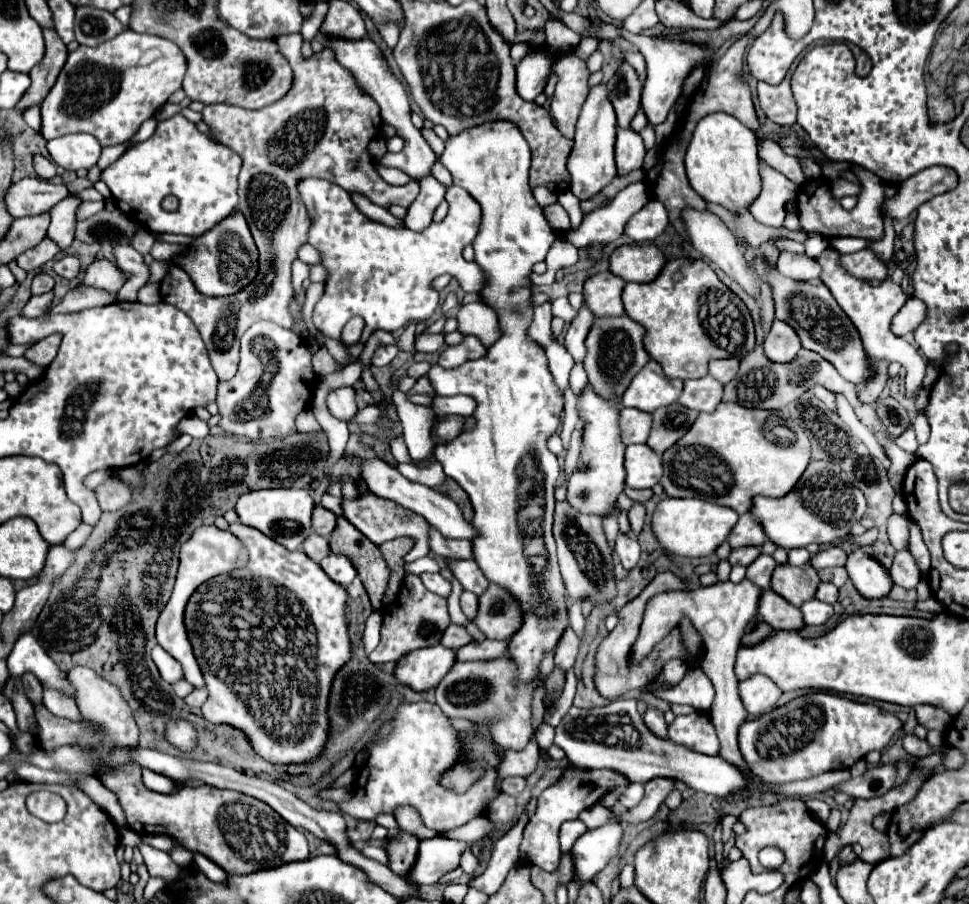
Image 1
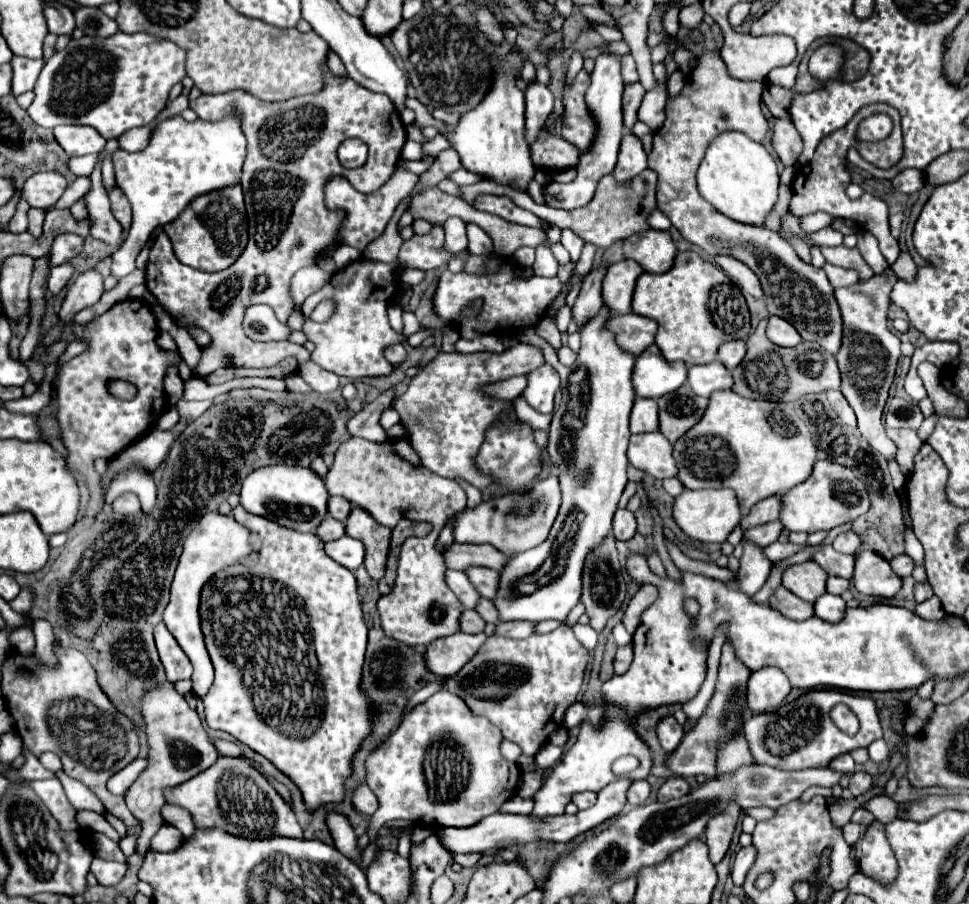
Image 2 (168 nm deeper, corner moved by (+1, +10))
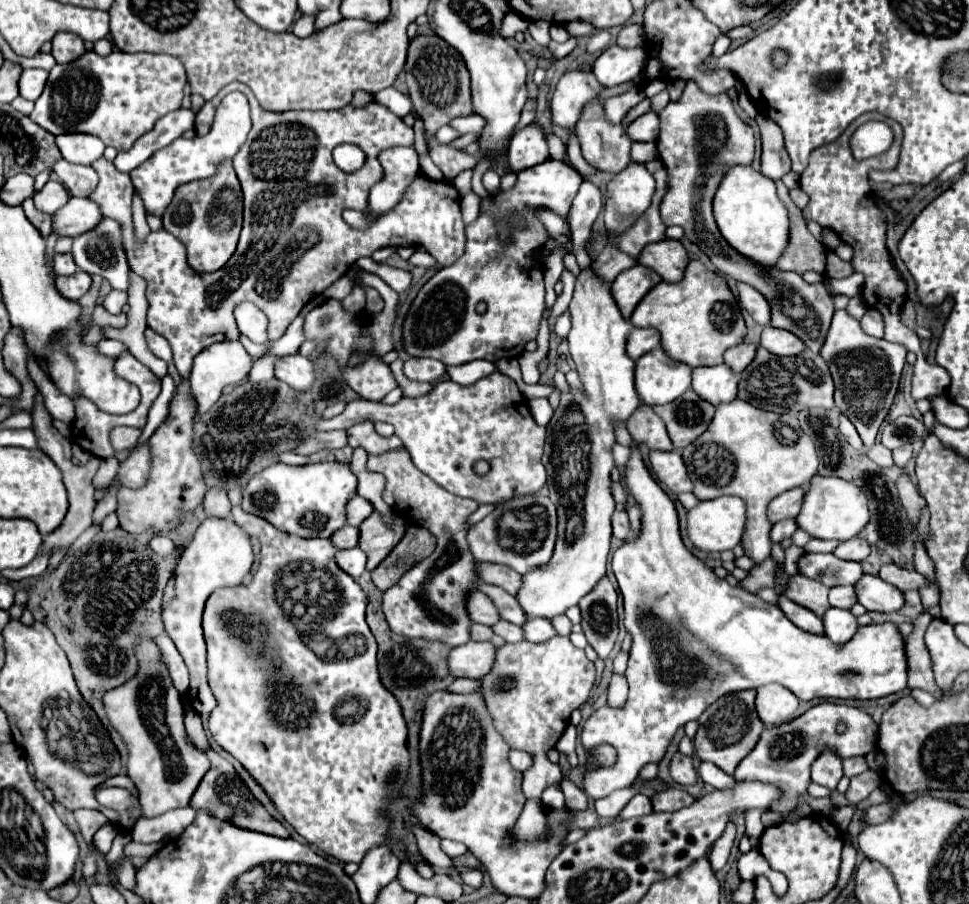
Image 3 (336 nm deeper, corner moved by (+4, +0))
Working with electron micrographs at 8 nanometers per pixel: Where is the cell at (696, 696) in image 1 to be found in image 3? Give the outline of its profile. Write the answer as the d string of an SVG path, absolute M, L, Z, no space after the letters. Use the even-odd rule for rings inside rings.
M631 444L631 456L625 464L625 486L629 494L639 504L641 510L641 530L635 538L625 540L615 552L611 560L613 574L619 582L619 590L623 594L625 604L625 628L633 636L631 644L631 656L625 676L631 678L631 690L627 704L623 708L599 708L587 722L581 734L585 750L591 750L597 744L611 744L617 748L617 762L609 768L589 770L583 768L583 790L593 798L605 798L613 790L627 788L633 784L635 776L647 762L659 762L671 744L675 732L679 726L685 726L691 720L697 720L707 706L711 706L717 698L731 692L741 690L757 690L759 686L777 682L785 688L789 688L799 700L813 700L813 698L857 698L857 700L869 700L869 698L881 698L887 694L895 694L907 688L907 658L905 658L905 646L903 636L899 634L897 626L887 624L871 624L861 626L857 634L847 644L833 644L827 636L809 634L805 630L799 630L781 610L779 606L773 606L769 602L763 602L757 598L757 594L751 594L743 588L729 586L727 580L721 580L715 576L715 572L705 566L697 556L693 556L687 546L681 540L679 532L679 516L675 510L673 500L665 494L665 490L655 482L649 468L643 462L639 444ZM657 630L669 630L669 650L659 650L653 642L653 636L659 636ZM689 630L693 638L689 638L691 644L683 642L681 634ZM693 640L699 640L701 646L701 658L697 658L697 652L693 652ZM809 694L865 694L865 696L811 696Z

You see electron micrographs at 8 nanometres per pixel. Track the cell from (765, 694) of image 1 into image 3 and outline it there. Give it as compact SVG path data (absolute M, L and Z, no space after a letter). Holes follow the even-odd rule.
M767 684L757 690L755 706L757 706L757 714L763 720L763 724L767 728L773 728L793 718L799 706L799 700L787 688L779 684Z

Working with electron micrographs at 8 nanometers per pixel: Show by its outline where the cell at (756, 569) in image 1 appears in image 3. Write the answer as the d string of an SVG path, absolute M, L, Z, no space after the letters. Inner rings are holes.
M805 554L797 562L799 570L819 580L829 588L839 585L855 585L863 576L863 566L859 562L847 562L835 558L835 554Z

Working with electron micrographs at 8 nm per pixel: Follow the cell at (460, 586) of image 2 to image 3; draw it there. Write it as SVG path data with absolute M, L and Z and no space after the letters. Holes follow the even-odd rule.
M473 590L469 600L467 600L467 610L473 622L485 624L485 626L493 626L495 622L499 622L499 612L495 610L495 604L491 604L491 598L487 598L487 594Z

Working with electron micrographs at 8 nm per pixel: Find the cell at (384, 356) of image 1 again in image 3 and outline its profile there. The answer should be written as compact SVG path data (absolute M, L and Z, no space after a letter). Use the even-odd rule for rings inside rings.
M409 358L405 362L405 376L411 378L411 380L437 384L439 380L445 380L447 378L447 368L439 360L431 360L431 358Z

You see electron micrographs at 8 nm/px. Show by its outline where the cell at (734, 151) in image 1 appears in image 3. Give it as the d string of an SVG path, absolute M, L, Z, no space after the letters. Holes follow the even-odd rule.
M733 166L715 194L713 214L731 248L745 258L751 258L751 262L763 266L765 270L777 266L777 260L783 256L789 242L789 214L777 196L773 180L755 172L751 166Z

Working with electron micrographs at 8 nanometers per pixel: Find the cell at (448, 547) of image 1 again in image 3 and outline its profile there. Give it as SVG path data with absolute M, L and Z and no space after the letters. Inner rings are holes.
M479 562L477 564L477 570L479 570L479 578L481 582L487 582L487 584L495 584L495 586L501 586L503 590L507 590L509 594L517 594L519 592L519 586L523 582L523 576L507 566L501 566L501 564L487 564L487 562Z

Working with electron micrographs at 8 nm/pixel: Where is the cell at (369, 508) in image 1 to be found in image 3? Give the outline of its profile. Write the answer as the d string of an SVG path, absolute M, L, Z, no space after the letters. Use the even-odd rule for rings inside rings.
M389 452L367 460L371 472L385 476L385 502L393 512L411 520L411 524L427 528L437 538L437 550L417 566L413 566L395 586L383 594L383 612L395 634L407 638L439 640L449 646L469 642L471 618L467 614L467 590L477 588L477 562L467 546L467 518L479 508L471 498L455 496L437 486L427 474L419 472L407 452Z

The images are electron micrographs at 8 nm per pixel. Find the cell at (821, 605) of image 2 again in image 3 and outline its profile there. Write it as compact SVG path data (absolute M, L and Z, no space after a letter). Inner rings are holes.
M829 608L827 614L823 616L823 624L825 624L825 636L829 636L835 644L849 642L849 638L855 636L859 628L857 618L849 610L841 608Z

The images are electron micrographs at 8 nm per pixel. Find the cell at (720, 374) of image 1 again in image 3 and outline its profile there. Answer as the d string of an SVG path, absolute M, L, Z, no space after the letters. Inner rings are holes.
M737 344L733 348L729 348L725 352L725 362L735 370L735 372L743 372L755 358L755 350L757 350L757 344Z

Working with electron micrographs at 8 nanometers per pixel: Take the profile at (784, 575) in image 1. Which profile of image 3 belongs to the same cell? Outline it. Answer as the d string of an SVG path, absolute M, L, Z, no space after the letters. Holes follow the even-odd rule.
M795 574L789 578L789 588L785 592L785 596L805 608L809 608L811 612L815 612L819 618L827 612L829 602L827 602L827 592L829 588L823 586L821 582L815 582L813 578L807 578L803 574Z

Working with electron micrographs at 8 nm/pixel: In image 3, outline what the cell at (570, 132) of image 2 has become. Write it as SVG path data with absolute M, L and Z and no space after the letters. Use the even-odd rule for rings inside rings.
M593 102L585 108L575 134L579 138L583 158L601 172L617 174L631 162L631 144L625 128L613 126L605 120L601 102Z

